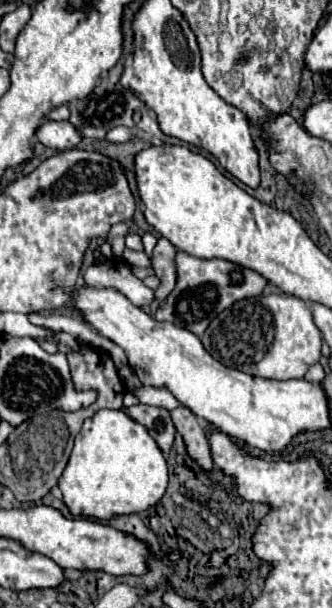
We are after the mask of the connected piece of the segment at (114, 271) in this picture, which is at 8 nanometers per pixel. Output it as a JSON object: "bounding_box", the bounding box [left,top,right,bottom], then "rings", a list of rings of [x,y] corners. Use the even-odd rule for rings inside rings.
{"bounding_box":[85,258,155,308],"rings":[[[107,258],[103,262],[95,262],[85,270],[85,284],[95,288],[115,288],[125,294],[135,306],[145,308],[153,302],[155,294],[147,288],[133,272],[131,266],[121,258]]]}

